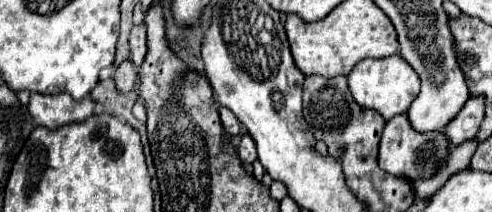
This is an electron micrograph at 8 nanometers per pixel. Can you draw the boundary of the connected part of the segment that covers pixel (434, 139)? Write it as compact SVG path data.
M399 114L397 118L391 118L385 126L385 132L381 136L379 144L379 166L399 178L405 178L409 182L427 180L437 174L437 170L443 166L451 150L449 138L445 138L445 128L429 134L421 134L409 126L409 118L405 114Z

